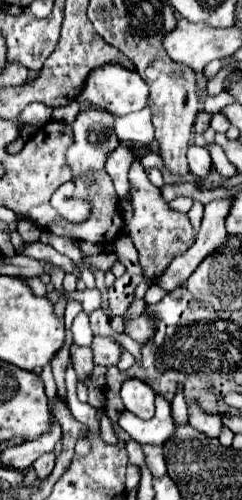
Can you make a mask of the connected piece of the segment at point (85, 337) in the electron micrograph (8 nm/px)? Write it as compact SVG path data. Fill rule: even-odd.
M80 312L74 322L72 322L72 336L74 336L74 344L76 346L90 346L92 344L92 330L90 330L90 322L88 322L88 314Z

